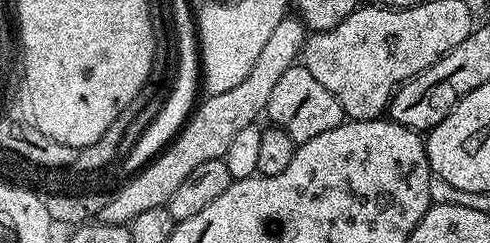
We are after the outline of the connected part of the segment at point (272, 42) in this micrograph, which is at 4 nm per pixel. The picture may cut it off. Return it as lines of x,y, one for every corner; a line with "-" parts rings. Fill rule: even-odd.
297,17
282,19
280,25
276,25
276,29
272,29
272,34
268,36
268,41
264,44
264,53
260,53
256,65
252,65
252,73
248,73
248,77
244,77
240,85
228,89
228,93
206,95
194,107
185,126
174,136
173,142
137,174
127,178
127,183
111,199
105,200
100,212
101,218
107,223
129,225
140,213
164,207
172,197
172,193
176,193
180,181
184,181
184,177
188,177
192,169
204,165
204,161
225,157
228,145
232,145
236,133
259,122
258,115
260,119
265,112
268,97
272,97
272,88
280,82
283,73
288,73
288,69
299,62
307,38
308,28
301,19

